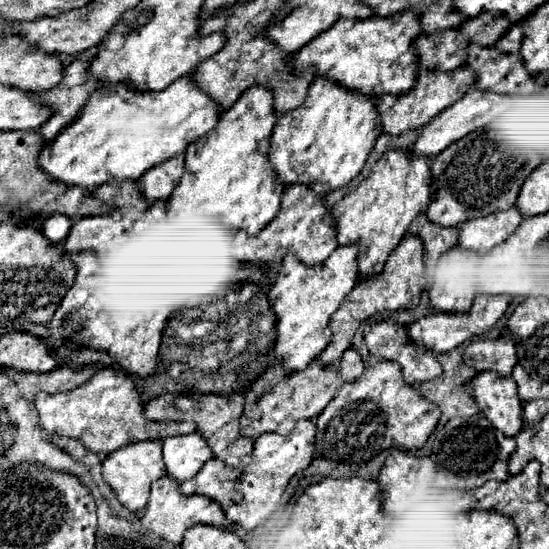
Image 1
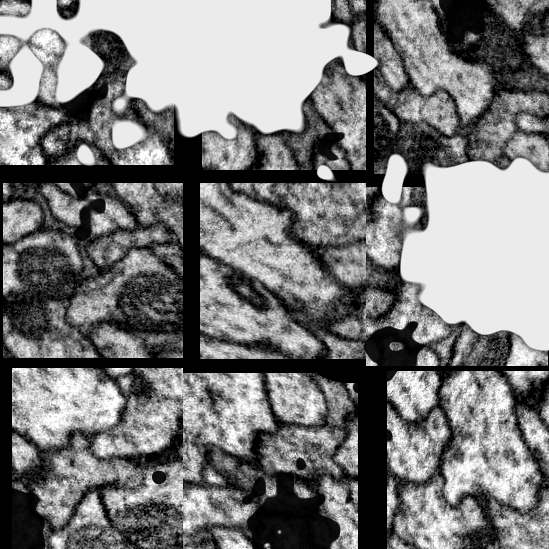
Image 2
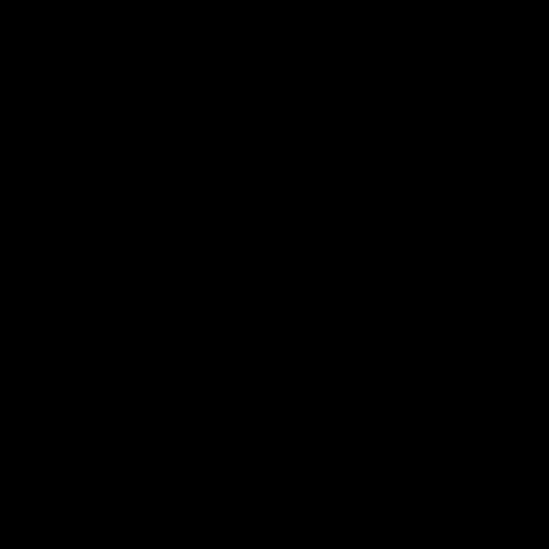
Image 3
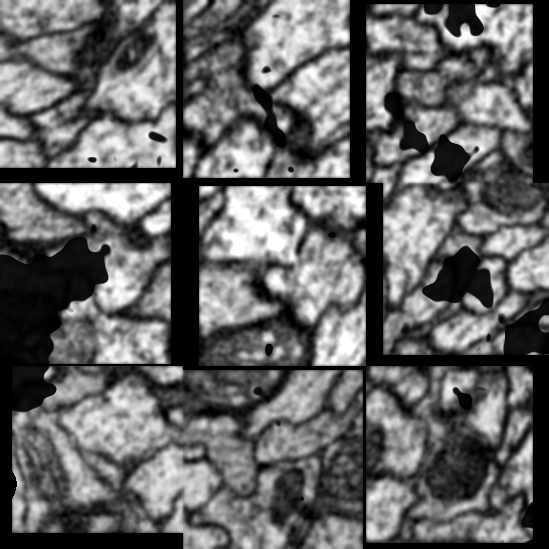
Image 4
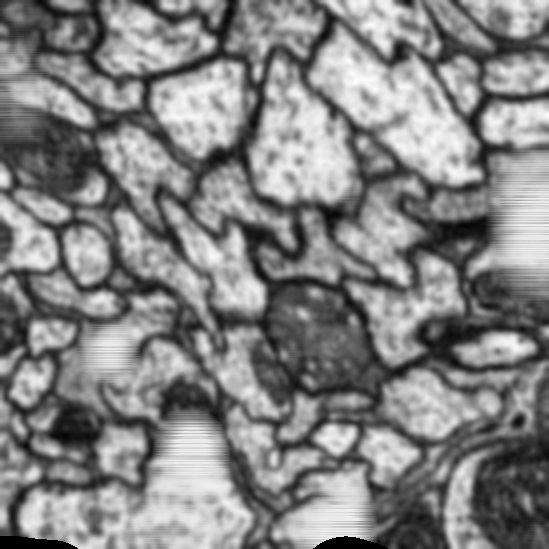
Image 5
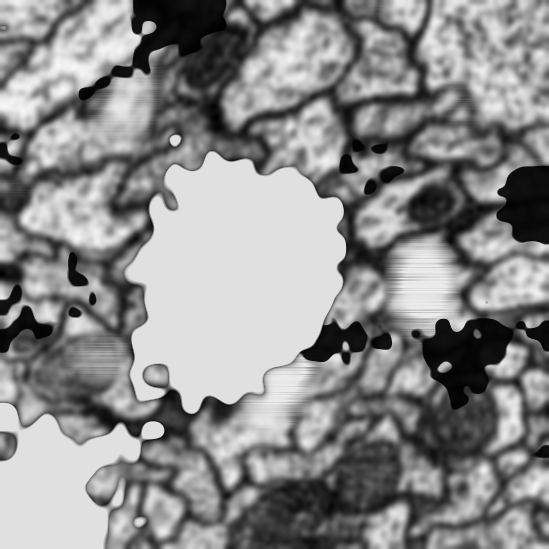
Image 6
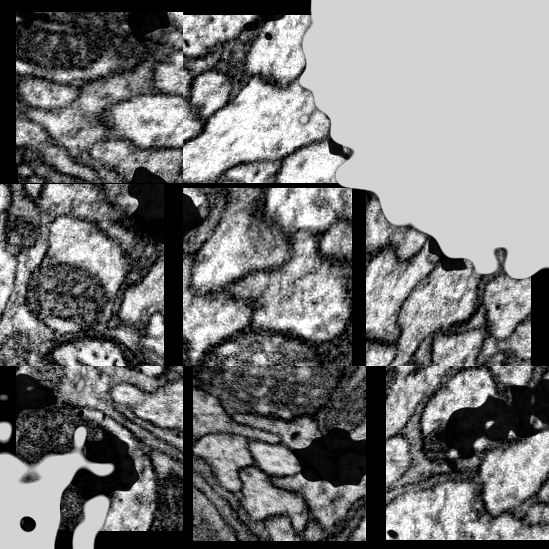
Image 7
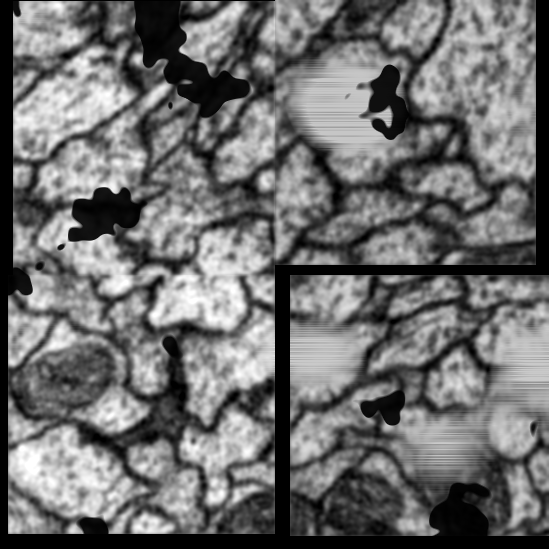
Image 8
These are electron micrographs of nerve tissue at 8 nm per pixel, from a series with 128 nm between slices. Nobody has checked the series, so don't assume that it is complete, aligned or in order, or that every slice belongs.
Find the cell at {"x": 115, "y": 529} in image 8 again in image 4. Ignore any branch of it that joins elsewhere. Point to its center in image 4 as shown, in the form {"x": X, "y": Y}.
{"x": 160, "y": 480}

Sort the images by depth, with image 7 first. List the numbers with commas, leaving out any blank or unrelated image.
7, 5, 1, 4, 2, 6, 8

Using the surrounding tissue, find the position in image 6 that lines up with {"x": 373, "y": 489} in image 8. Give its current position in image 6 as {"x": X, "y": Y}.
{"x": 370, "y": 470}

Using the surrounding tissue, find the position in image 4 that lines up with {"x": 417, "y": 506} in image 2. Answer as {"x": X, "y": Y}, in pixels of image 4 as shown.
{"x": 322, "y": 288}

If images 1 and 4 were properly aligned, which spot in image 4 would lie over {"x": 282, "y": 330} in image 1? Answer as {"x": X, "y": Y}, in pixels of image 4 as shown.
{"x": 330, "y": 355}

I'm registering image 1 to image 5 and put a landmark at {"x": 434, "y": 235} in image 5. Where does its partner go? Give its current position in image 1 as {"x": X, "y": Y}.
{"x": 104, "y": 221}

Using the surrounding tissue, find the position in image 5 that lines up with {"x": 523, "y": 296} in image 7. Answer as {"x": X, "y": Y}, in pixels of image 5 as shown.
{"x": 65, "y": 235}

